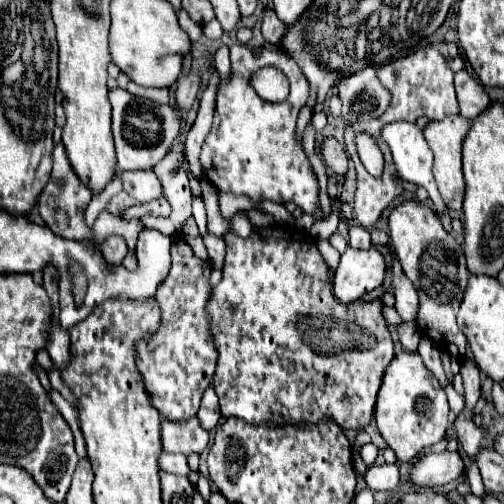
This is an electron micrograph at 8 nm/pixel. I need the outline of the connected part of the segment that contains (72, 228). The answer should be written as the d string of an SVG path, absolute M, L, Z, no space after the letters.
M57 143L55 149L53 149L53 171L51 171L51 177L49 177L45 189L41 191L39 199L37 199L37 211L43 217L45 225L55 235L65 237L65 239L77 239L77 241L89 239L91 237L91 227L87 227L83 223L83 213L85 213L85 209L87 209L91 199L93 199L93 191L89 189L89 185L85 185L77 177L77 173L69 165L69 157L67 157L67 151L65 151L63 143Z

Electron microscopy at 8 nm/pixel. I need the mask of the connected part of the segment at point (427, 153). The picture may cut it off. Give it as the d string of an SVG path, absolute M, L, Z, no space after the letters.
M387 123L381 129L381 139L389 145L395 169L403 181L421 185L427 189L431 201L435 203L435 209L439 215L447 215L447 205L441 201L437 187L433 185L431 175L431 163L433 153L427 145L427 141L421 137L421 129L415 123Z

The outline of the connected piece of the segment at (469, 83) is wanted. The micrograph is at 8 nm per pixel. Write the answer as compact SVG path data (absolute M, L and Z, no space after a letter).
M465 69L455 73L455 95L459 101L459 115L465 119L475 119L489 105L487 93Z

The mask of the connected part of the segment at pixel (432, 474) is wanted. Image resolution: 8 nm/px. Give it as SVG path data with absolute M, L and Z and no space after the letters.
M457 451L427 453L409 471L409 483L417 489L439 489L455 481L463 473L465 465Z

